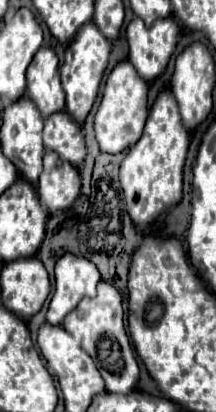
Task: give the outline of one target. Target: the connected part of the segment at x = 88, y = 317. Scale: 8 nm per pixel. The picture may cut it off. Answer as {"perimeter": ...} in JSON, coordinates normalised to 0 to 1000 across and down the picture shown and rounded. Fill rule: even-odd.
{"perimeter":[[[491,682],[454,687],[454,716],[426,726],[380,726],[361,735],[361,755],[324,755],[306,765],[287,794],[343,813],[380,847],[426,867],[444,881],[500,954],[602,954],[630,944],[639,925],[639,881],[602,837],[602,823],[574,799],[574,750],[565,750],[565,721],[546,701]]]}

